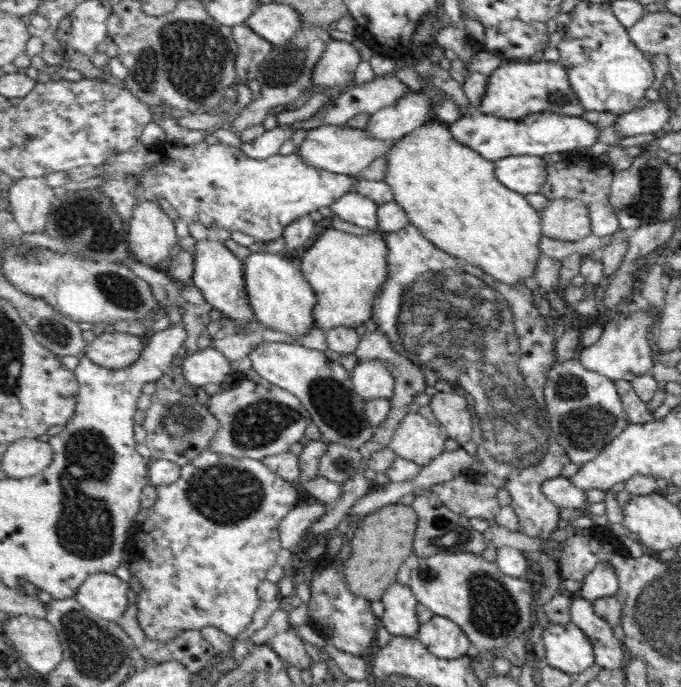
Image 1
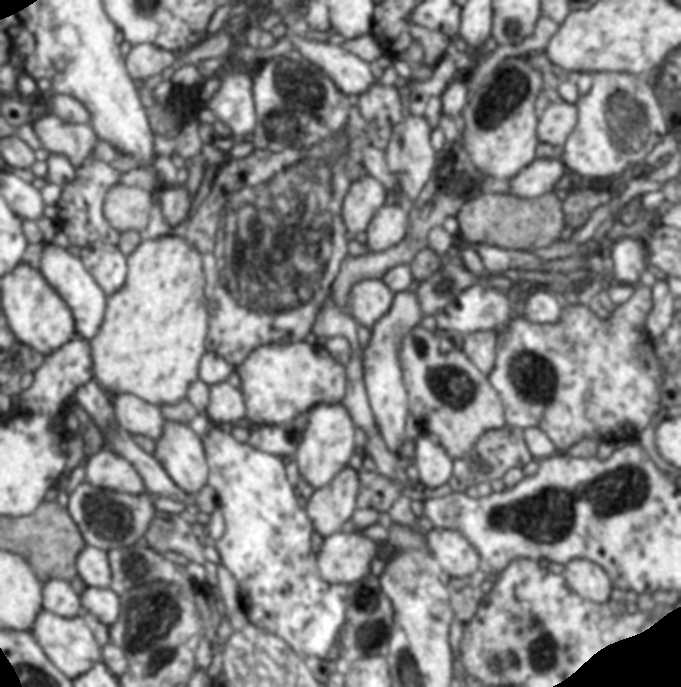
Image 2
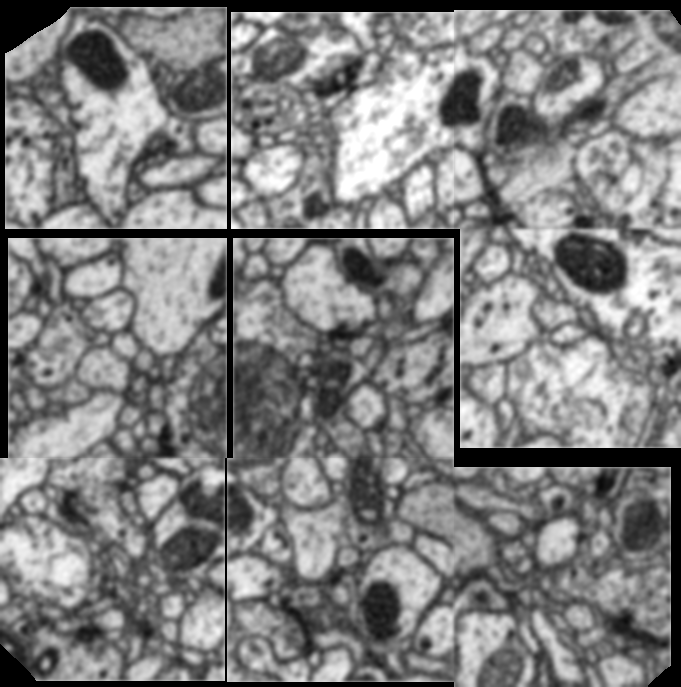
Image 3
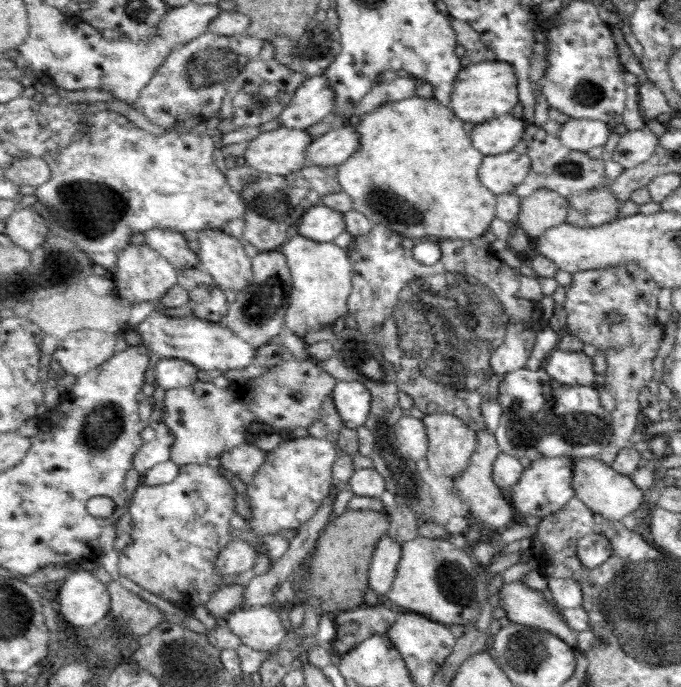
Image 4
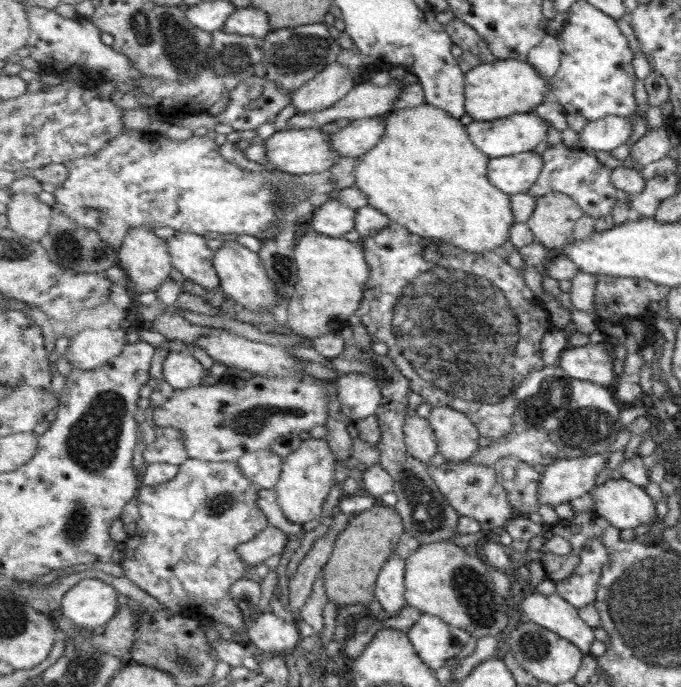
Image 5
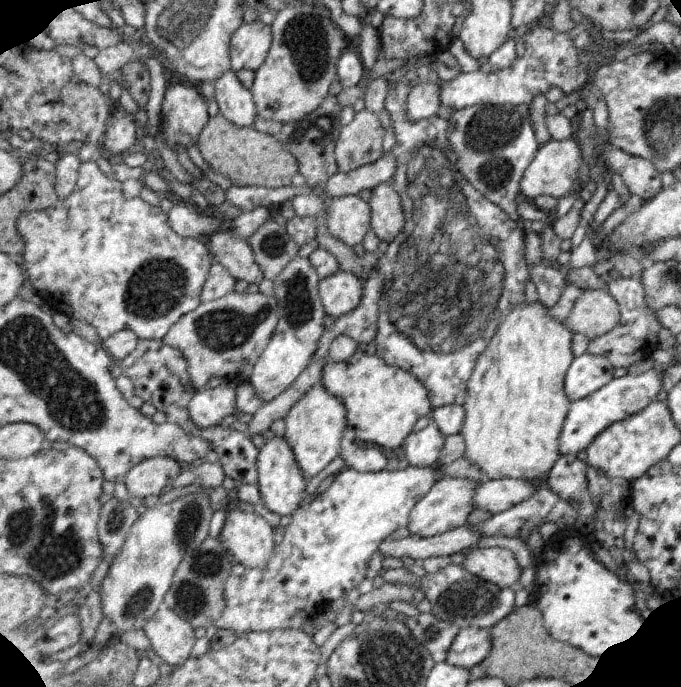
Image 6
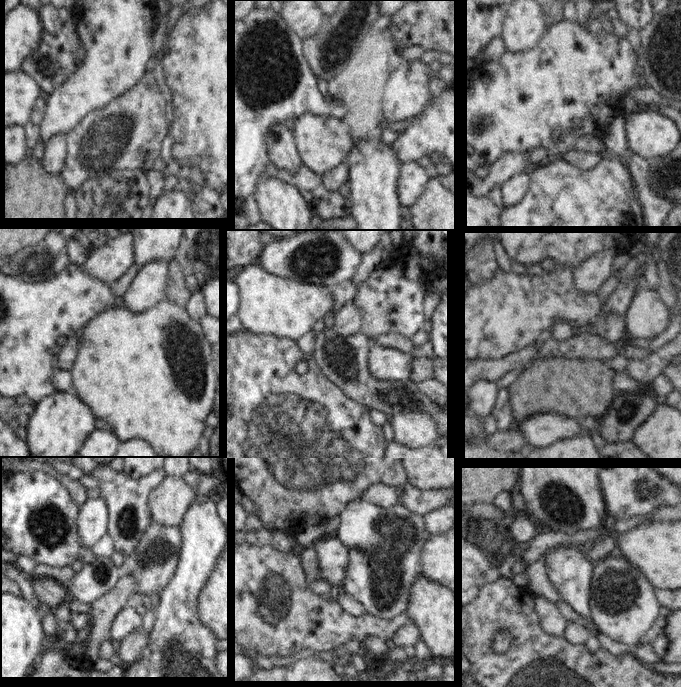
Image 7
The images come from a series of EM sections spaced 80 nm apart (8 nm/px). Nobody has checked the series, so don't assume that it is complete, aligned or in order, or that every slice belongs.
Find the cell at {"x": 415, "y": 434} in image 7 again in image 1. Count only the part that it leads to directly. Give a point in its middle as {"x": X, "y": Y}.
{"x": 416, "y": 440}

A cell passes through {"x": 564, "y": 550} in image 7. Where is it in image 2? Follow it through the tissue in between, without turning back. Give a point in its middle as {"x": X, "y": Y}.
{"x": 475, "y": 29}

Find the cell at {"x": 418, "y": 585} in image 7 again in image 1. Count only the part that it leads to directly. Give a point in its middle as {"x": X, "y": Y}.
{"x": 659, "y": 523}

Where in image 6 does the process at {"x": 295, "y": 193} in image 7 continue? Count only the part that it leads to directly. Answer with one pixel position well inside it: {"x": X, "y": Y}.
{"x": 315, "y": 422}

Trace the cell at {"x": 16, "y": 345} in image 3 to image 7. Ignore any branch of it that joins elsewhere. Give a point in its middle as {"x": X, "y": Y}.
{"x": 92, "y": 522}

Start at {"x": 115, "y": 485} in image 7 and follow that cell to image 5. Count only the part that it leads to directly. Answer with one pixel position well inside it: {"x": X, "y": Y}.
{"x": 564, "y": 170}

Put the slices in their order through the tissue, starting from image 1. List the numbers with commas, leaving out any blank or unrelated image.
1, 6, 2, 5, 3, 4, 7

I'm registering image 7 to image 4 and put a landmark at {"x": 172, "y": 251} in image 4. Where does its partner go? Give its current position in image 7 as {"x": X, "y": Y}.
{"x": 289, "y": 162}

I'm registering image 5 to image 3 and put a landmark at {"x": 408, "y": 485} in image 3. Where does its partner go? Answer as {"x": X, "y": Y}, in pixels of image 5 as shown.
{"x": 370, "y": 503}

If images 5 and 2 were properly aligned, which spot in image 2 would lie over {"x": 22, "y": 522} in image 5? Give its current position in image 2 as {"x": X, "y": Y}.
{"x": 645, "y": 542}

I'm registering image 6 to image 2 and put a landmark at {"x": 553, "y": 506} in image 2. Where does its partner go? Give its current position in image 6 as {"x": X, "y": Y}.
{"x": 77, "y": 395}

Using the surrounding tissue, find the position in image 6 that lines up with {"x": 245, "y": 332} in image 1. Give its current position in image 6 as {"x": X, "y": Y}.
{"x": 271, "y": 408}

